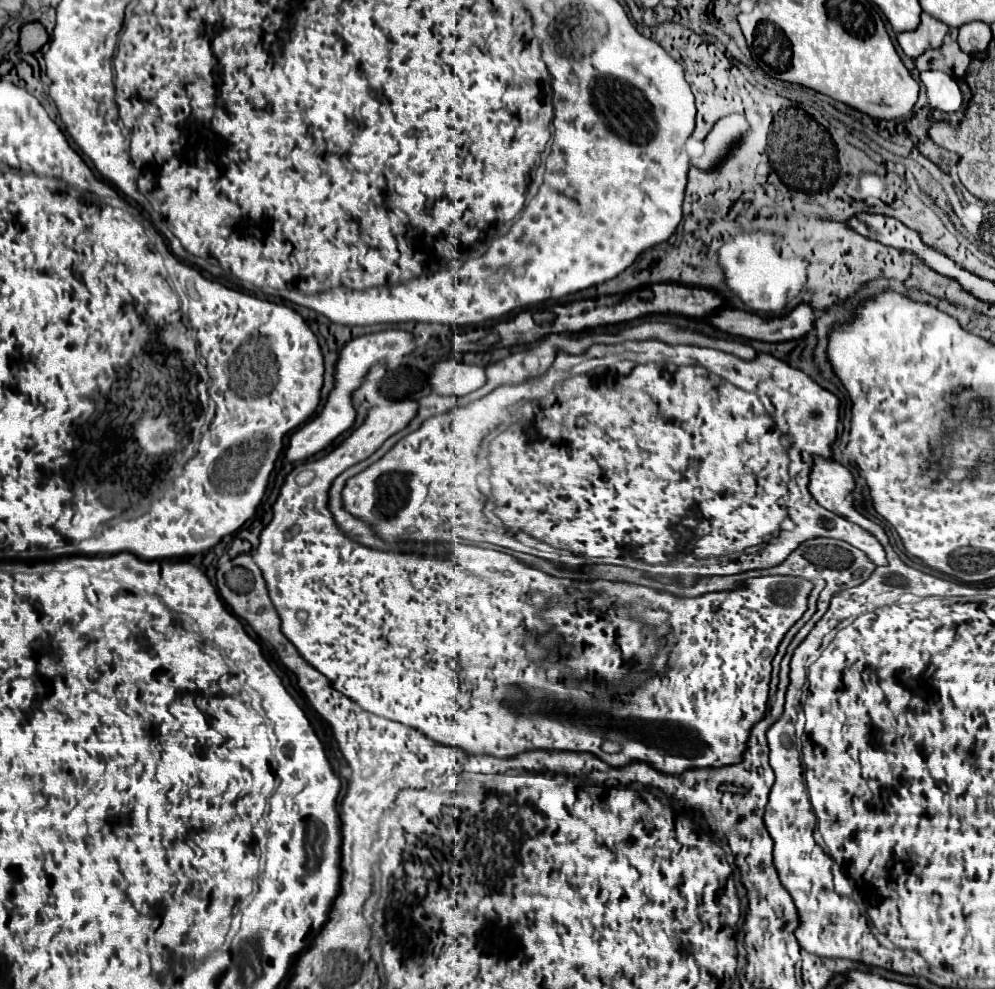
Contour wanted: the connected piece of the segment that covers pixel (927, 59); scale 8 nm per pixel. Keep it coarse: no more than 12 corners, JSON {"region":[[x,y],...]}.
{"region":[[952,38],[914,60],[916,68],[962,78],[970,56]]}

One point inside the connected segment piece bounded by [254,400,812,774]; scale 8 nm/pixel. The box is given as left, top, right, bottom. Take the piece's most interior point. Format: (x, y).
(436, 643)

